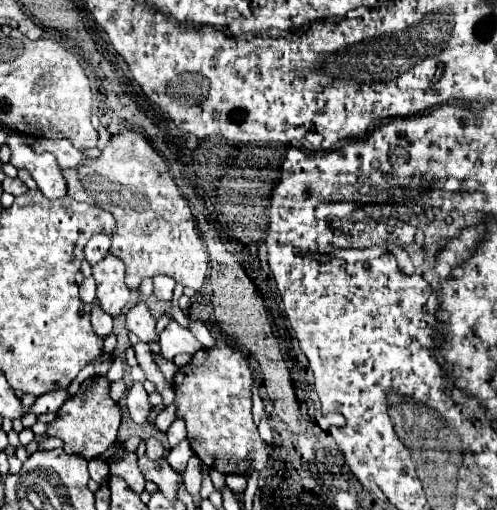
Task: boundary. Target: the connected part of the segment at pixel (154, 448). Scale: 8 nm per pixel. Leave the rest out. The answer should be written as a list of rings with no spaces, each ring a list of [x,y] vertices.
[[[149,438],[147,442],[147,458],[151,458],[151,460],[157,460],[157,458],[163,458],[165,456],[165,448],[163,448],[163,444],[159,442],[159,440],[155,440],[155,438]]]

